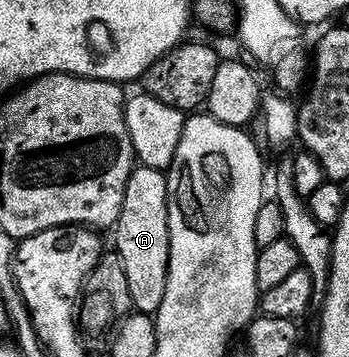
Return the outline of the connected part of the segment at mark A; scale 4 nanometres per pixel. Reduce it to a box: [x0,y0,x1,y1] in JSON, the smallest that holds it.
[112,165,170,316]

